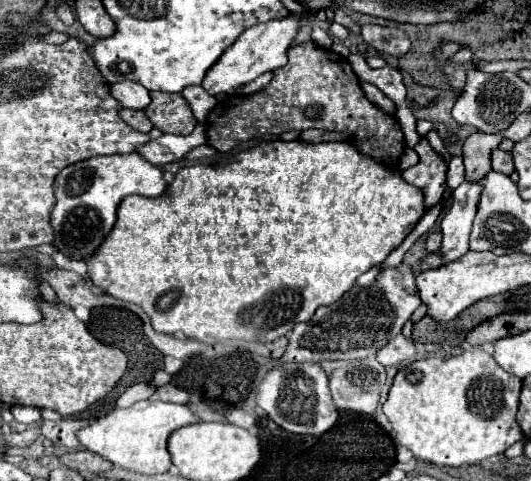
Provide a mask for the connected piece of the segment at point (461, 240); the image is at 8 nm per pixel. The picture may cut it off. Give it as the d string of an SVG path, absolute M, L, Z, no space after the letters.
M463 181L453 191L447 215L443 215L441 219L443 247L439 255L427 255L425 269L455 261L469 251L469 233L471 233L473 219L477 215L477 203L481 193L483 193L481 181L475 181L475 183Z

